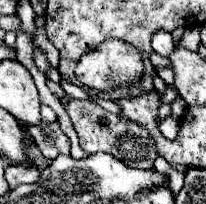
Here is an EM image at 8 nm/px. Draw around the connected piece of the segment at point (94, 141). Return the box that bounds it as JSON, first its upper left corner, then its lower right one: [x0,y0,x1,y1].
[66,99,158,169]

